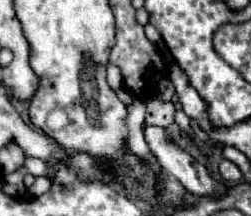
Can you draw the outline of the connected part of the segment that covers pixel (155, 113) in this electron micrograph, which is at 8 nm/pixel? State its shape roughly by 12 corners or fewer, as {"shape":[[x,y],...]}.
{"shape":[[150,98],[146,122],[168,128],[174,104]]}

